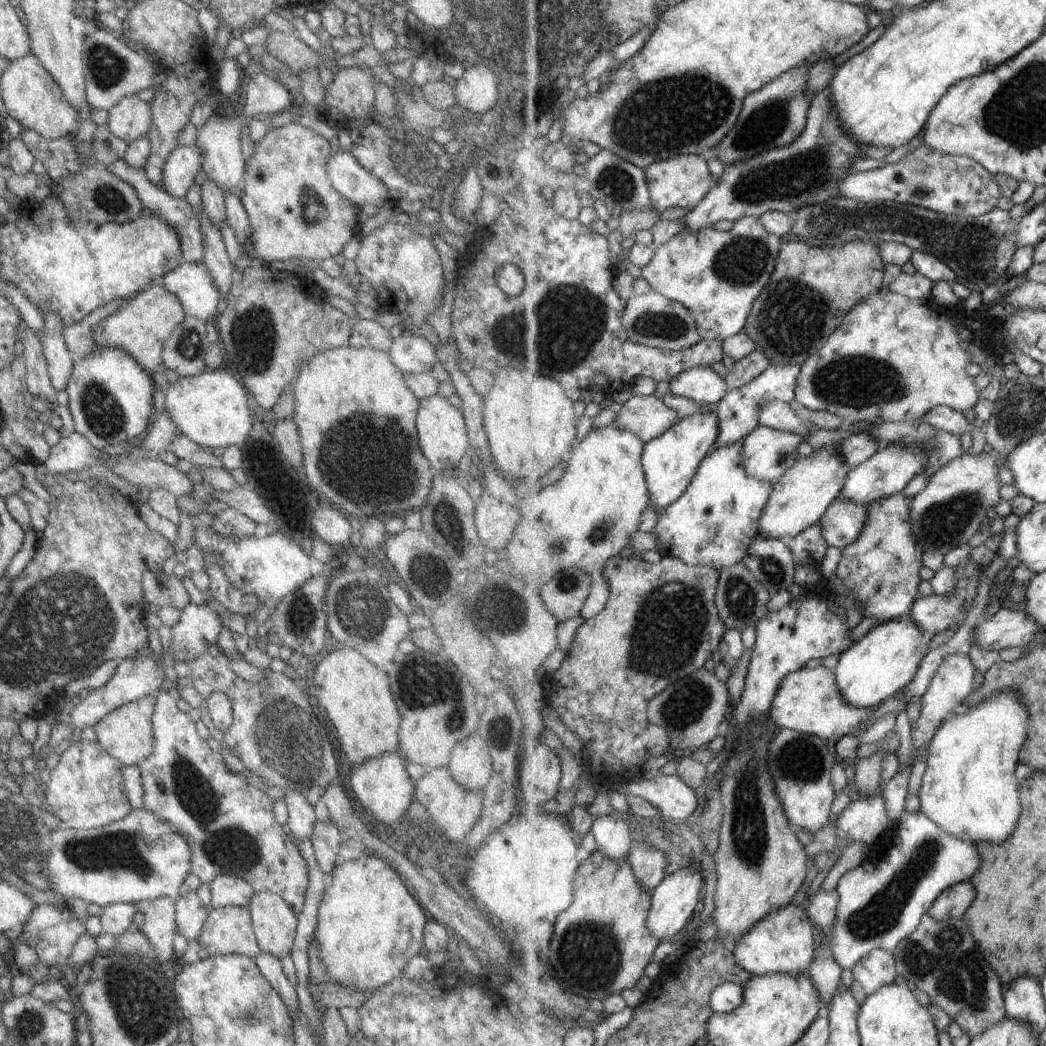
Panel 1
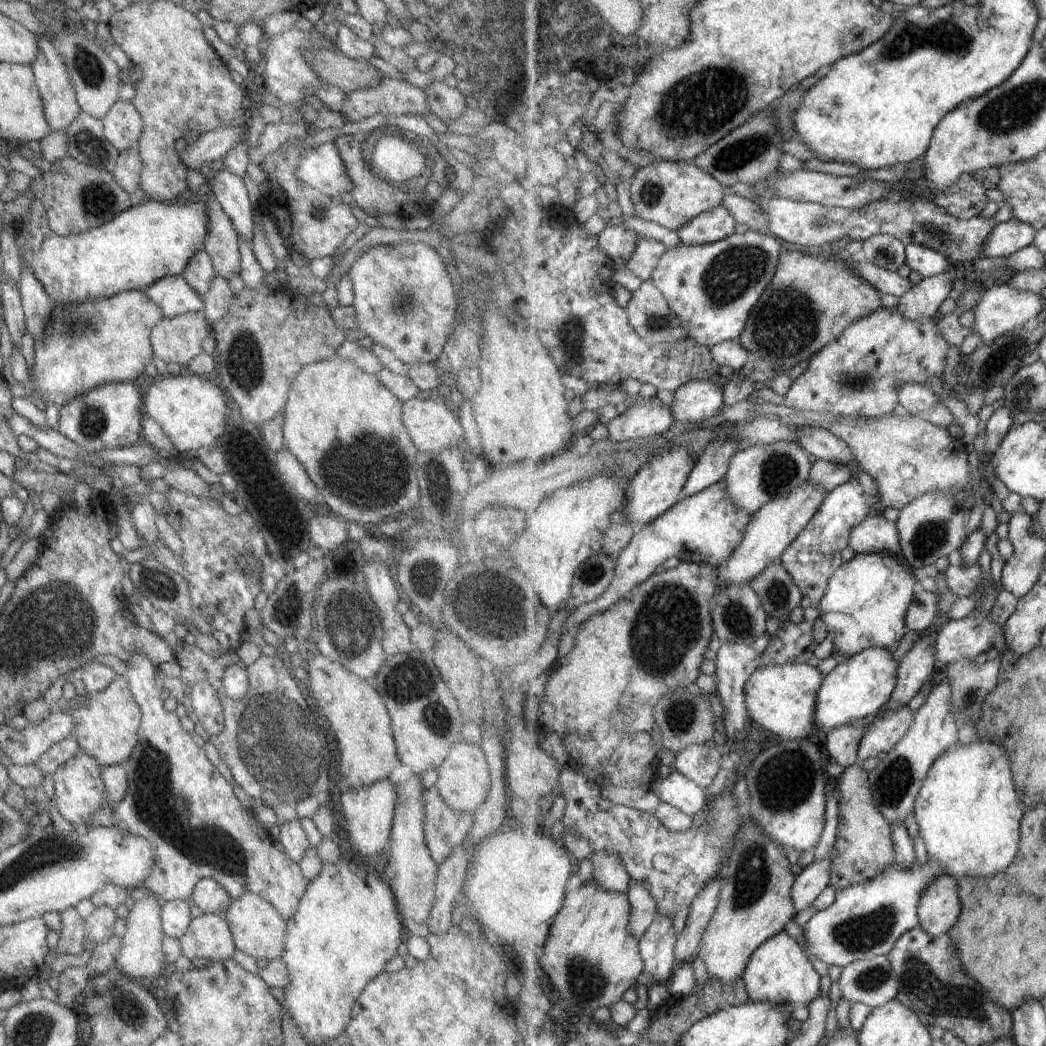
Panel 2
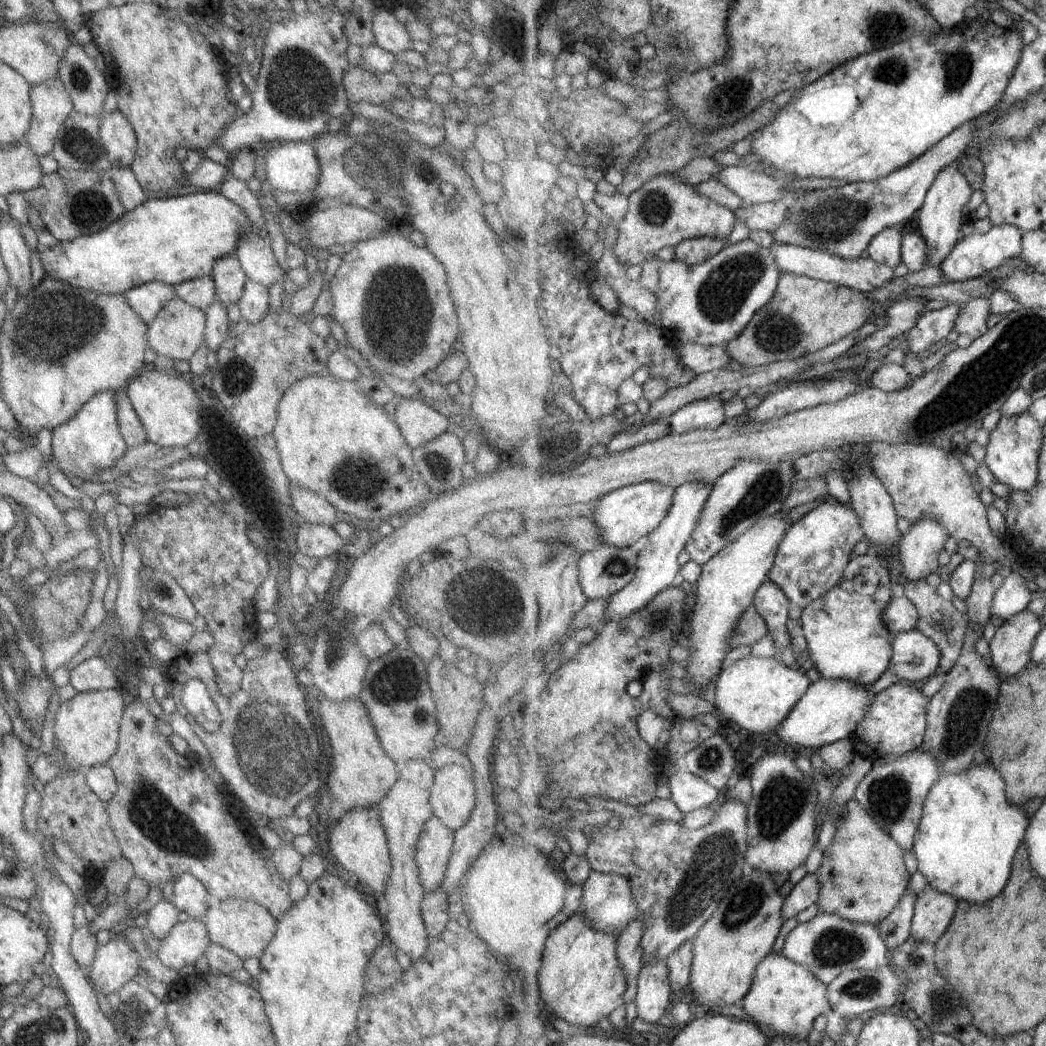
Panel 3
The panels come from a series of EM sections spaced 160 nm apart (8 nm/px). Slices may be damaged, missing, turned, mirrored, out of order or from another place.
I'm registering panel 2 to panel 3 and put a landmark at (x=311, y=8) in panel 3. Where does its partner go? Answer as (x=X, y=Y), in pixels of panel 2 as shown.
(x=311, y=8)

